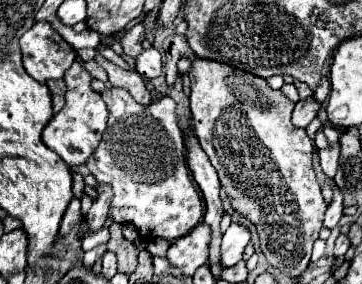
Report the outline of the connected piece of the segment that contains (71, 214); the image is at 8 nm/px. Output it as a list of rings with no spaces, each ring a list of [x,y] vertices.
[[[75,198],[75,200],[71,200],[71,204],[69,204],[67,210],[65,210],[65,216],[63,216],[59,234],[61,234],[61,236],[69,234],[71,228],[73,228],[75,224],[81,224],[81,222],[85,222],[85,214],[81,212],[81,202],[79,202],[79,198]]]

